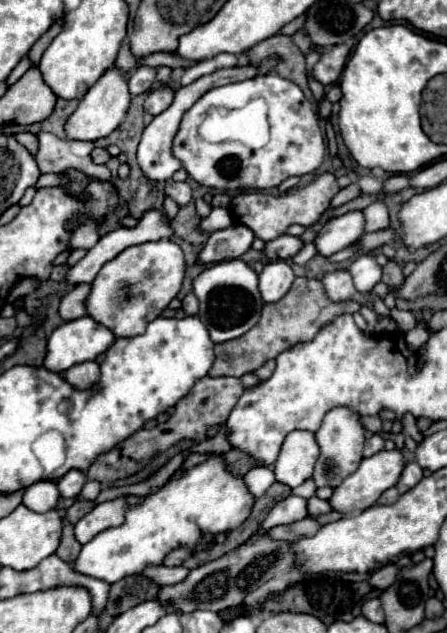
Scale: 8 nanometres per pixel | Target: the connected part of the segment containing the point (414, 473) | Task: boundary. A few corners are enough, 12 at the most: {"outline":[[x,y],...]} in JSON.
{"outline":[[409,462],[403,470],[397,490],[411,490],[421,478],[423,470],[417,462]]}

